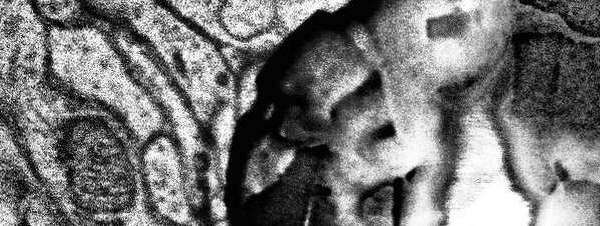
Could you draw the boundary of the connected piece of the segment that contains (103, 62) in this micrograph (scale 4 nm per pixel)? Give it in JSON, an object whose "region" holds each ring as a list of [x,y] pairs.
{"region":[[[54,25],[47,35],[50,78],[64,92],[83,101],[93,101],[107,107],[123,123],[134,142],[144,143],[163,132],[165,115],[159,103],[138,81],[129,64],[119,55],[112,36],[97,25]]]}

